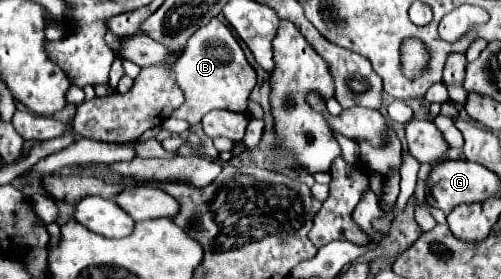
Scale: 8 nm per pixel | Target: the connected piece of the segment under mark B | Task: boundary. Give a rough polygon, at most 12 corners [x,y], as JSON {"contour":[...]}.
{"contour":[[215,19],[173,67],[185,93],[175,119],[247,111],[255,69]]}

